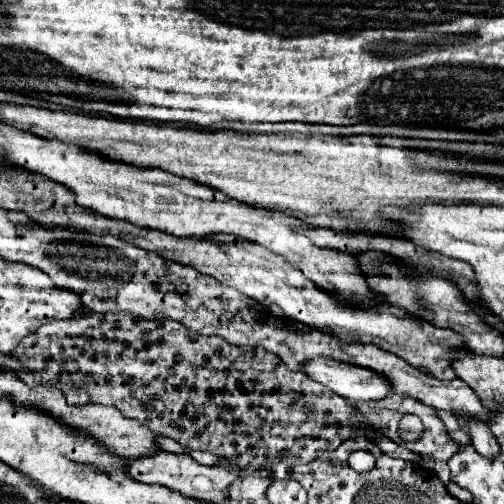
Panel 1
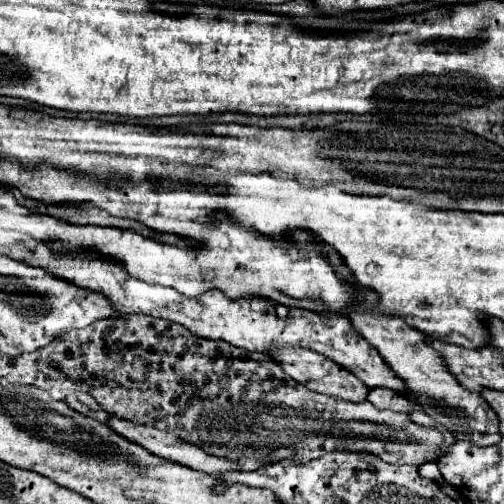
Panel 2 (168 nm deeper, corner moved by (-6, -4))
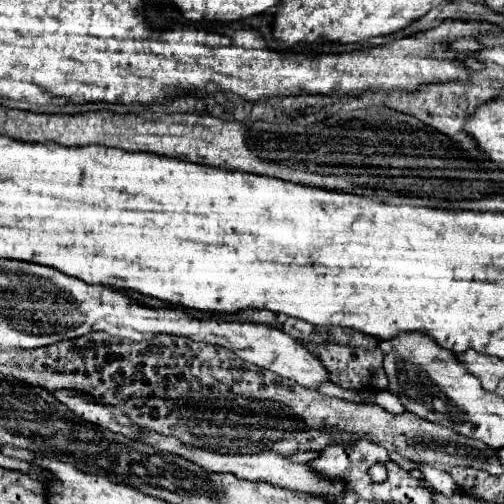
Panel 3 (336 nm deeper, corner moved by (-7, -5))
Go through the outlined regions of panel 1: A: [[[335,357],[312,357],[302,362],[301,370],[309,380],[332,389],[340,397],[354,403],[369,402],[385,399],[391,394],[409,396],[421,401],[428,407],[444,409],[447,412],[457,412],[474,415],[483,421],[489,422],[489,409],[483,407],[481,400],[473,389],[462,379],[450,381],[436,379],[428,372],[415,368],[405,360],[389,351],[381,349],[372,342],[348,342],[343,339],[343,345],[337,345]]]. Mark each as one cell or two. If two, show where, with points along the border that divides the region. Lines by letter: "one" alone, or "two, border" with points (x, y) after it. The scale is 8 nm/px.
A: two, border (336, 359), (373, 370), (389, 385), (392, 393)

